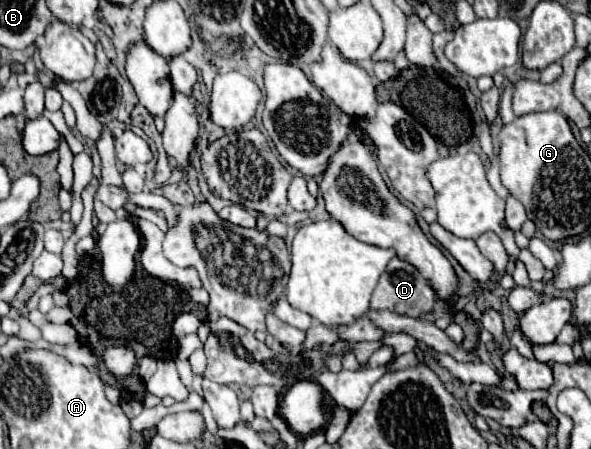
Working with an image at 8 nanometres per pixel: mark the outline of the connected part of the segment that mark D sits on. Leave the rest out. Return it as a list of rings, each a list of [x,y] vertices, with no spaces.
[[[394,258],[388,262],[372,294],[372,310],[394,310],[408,316],[426,316],[432,312],[436,294],[432,286],[410,262]]]

